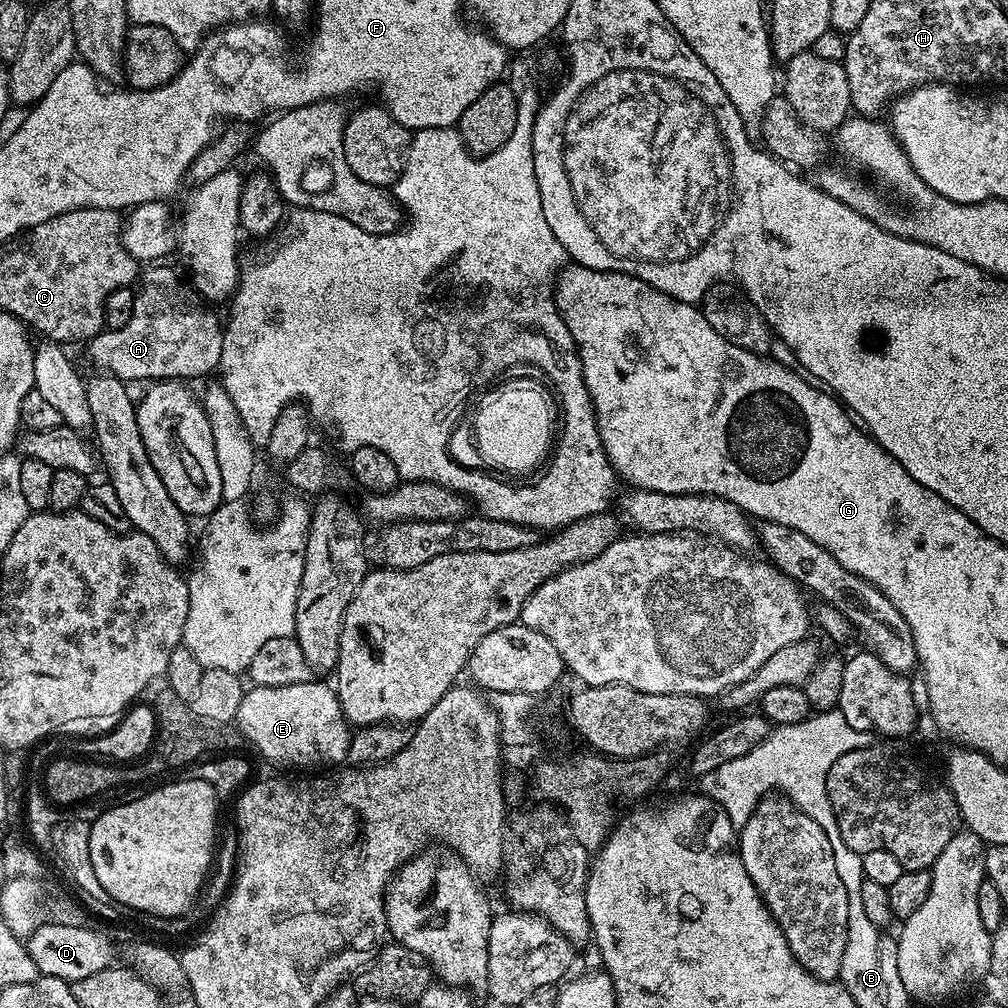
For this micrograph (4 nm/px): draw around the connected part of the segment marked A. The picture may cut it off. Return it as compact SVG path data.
M152 266L148 273L139 281L140 289L135 289L134 310L130 322L121 328L101 331L100 335L91 337L88 352L96 364L101 364L101 369L107 370L119 380L133 382L132 380L144 380L143 382L159 382L161 380L177 380L182 376L204 376L207 372L215 373L220 366L222 354L222 342L224 341L224 328L216 321L212 312L207 312L201 301L164 266Z

